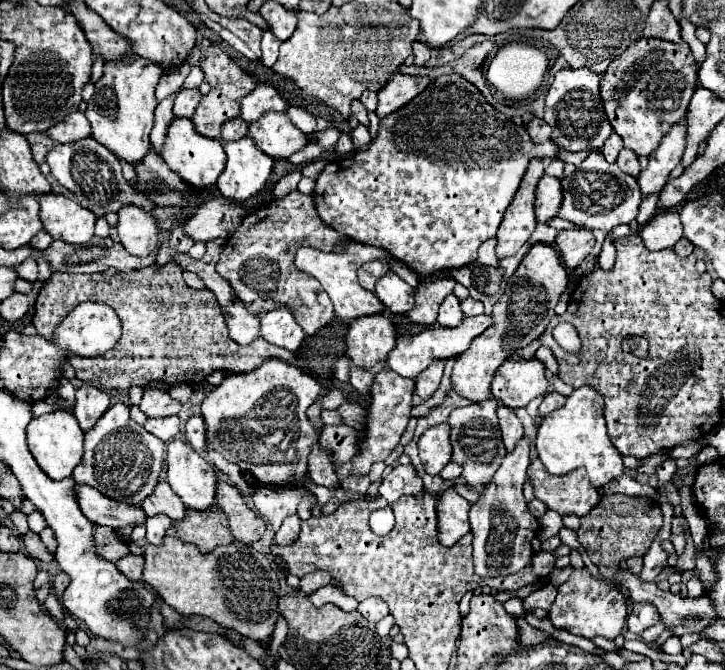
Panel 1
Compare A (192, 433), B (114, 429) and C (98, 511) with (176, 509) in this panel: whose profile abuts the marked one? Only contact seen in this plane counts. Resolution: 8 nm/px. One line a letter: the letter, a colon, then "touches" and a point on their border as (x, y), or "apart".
A: apart
B: touches (150, 494)
C: touches (144, 511)

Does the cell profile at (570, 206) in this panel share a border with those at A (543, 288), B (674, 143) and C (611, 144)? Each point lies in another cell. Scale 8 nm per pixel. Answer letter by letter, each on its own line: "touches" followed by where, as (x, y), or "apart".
A: apart
B: touches (638, 188)
C: touches (605, 159)

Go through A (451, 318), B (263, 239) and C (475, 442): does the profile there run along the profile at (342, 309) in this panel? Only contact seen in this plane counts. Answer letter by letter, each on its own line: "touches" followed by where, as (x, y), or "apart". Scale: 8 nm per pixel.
A: apart
B: touches (313, 275)
C: apart

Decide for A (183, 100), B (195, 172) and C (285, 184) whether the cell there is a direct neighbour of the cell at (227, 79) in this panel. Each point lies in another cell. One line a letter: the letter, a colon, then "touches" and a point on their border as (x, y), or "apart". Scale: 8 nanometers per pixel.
A: touches (196, 107)
B: touches (200, 133)
C: apart

